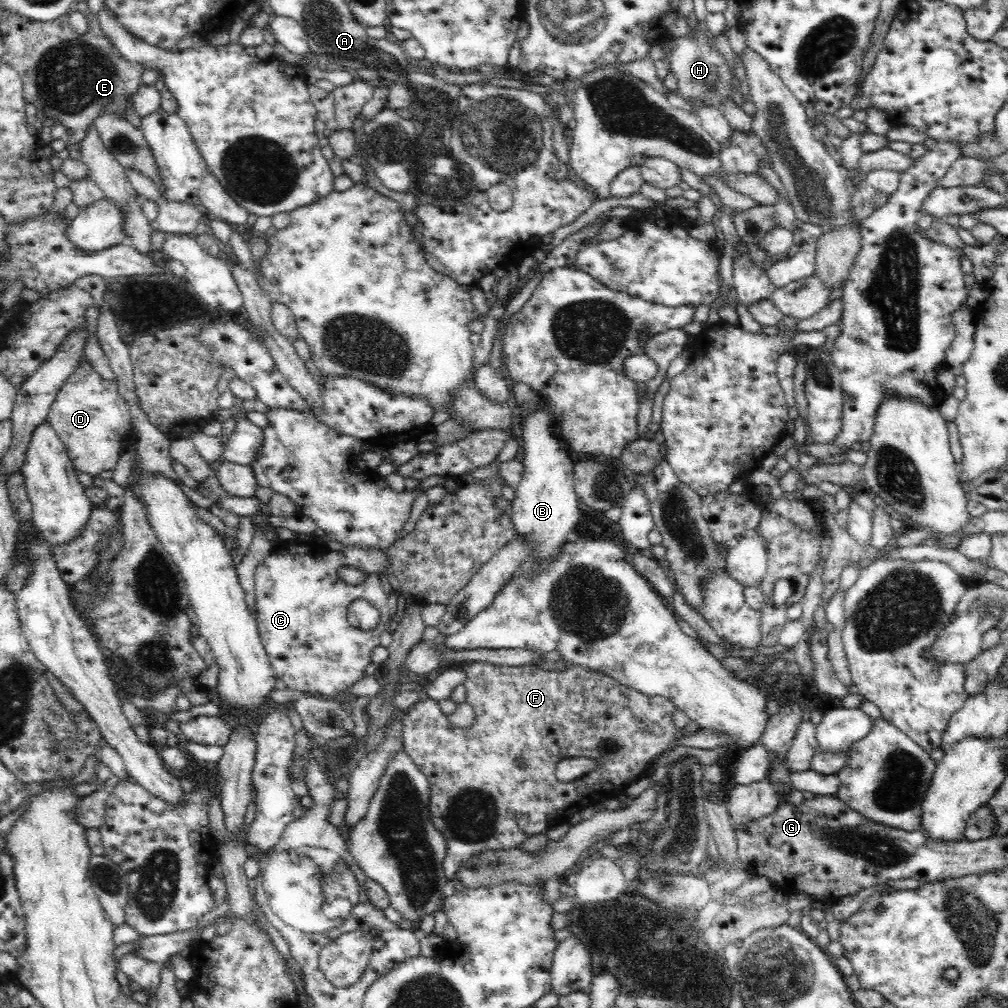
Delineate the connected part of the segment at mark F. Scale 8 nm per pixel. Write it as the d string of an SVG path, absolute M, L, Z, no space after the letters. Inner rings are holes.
M475 662L471 663L463 668L463 671L465 672L465 679L464 679L464 686L466 687L466 700L465 702L472 707L474 712L474 722L472 722L472 726L466 726L466 728L460 728L454 726L448 719L446 718L436 718L436 703L434 700L424 700L424 702L418 702L417 704L414 704L407 712L402 714L401 722L402 722L402 743L405 747L405 750L409 754L409 757L415 762L415 765L428 777L428 787L430 787L430 798L428 798L428 811L430 811L430 821L432 821L432 825L436 827L436 831L439 832L439 834L443 835L444 841L446 844L446 852L444 852L444 858L442 858L442 870L444 871L444 874L446 875L446 878L448 880L454 879L454 872L456 872L456 866L460 866L460 862L462 860L466 860L466 858L470 858L472 854L476 854L476 852L480 852L480 850L496 850L496 848L503 848L504 850L508 850L508 848L514 848L516 846L522 846L523 843L530 838L530 836L535 836L536 834L540 834L540 832L544 832L544 830L548 831L549 829L553 829L559 824L566 823L571 816L574 816L576 812L580 812L581 808L584 808L584 806L588 806L590 804L598 805L601 804L602 801L609 799L609 798L617 798L620 794L624 793L626 791L626 788L628 788L628 785L630 785L632 782L636 782L638 778L641 776L647 774L648 767L650 766L650 763L652 762L653 758L655 756L658 756L661 752L664 752L666 749L670 748L672 744L674 746L680 745L680 746L691 746L692 748L704 748L704 750L710 750L710 749L716 749L719 746L724 746L727 743L730 743L729 736L726 736L723 734L723 732L720 732L718 734L715 730L710 730L709 728L699 728L698 730L694 731L690 734L684 734L682 733L682 728L680 726L676 726L674 723L674 712L676 708L674 707L674 704L668 699L668 698L662 698L658 696L650 697L645 696L644 694L641 694L640 692L637 692L636 690L632 690L630 688L627 688L626 686L620 684L618 681L610 678L608 675L596 673L596 671L591 671L590 669L584 669L582 667L578 667L576 665L575 667L572 667L571 669L562 669L557 670L553 667L546 667L543 670L538 669L535 665L532 664L526 664L524 666L515 666L515 667L507 667L507 666L494 666L490 663L482 663L482 662ZM576 757L584 757L584 758L593 758L594 760L598 761L599 767L596 770L591 770L590 772L587 772L584 776L581 776L579 779L576 779L572 782L560 782L557 777L555 776L555 767L557 762L560 762L561 760L567 759L567 758L576 758ZM516 758L521 758L522 760L525 760L525 767L521 769L516 765Z

